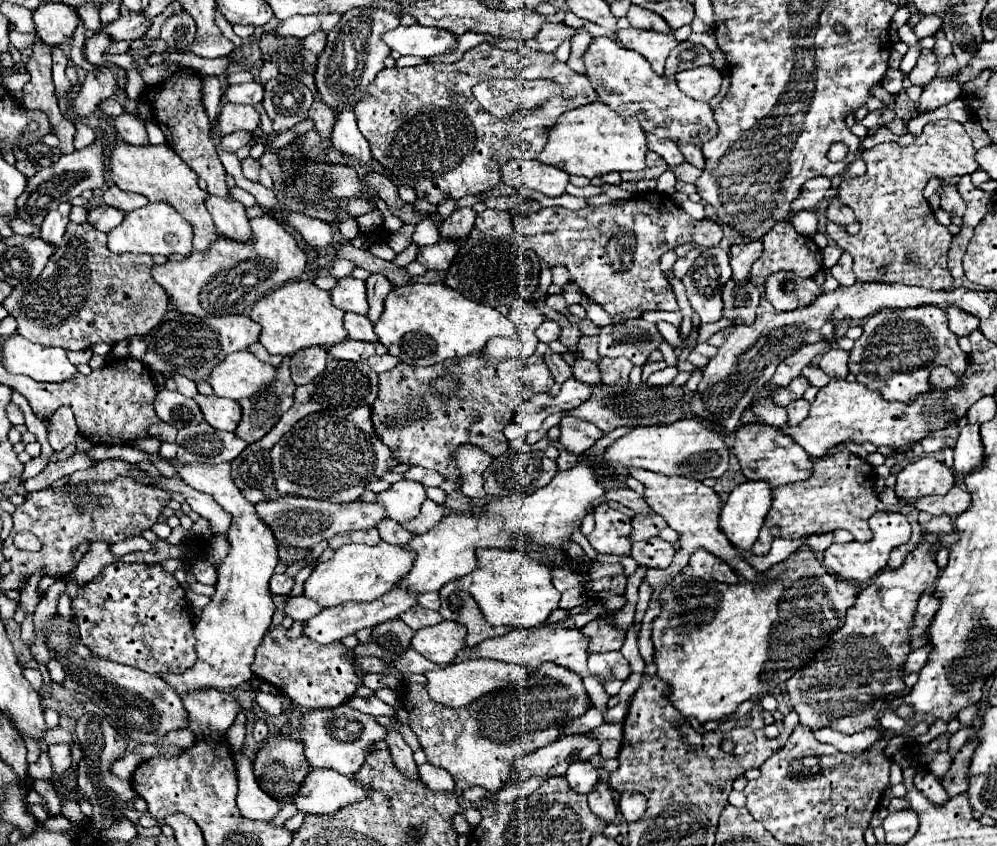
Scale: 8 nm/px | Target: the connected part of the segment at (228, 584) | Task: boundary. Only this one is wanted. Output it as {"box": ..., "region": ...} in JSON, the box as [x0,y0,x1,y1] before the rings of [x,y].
{"box":[161,462,279,696],"region":[[[193,462],[193,464],[175,464],[175,470],[177,470],[177,476],[183,482],[187,482],[195,490],[211,494],[213,500],[225,512],[229,512],[233,516],[229,532],[227,532],[229,554],[215,568],[217,570],[215,594],[211,596],[211,602],[203,608],[203,612],[201,612],[201,616],[199,616],[199,620],[193,628],[195,638],[197,638],[197,648],[195,648],[197,662],[179,676],[167,676],[166,678],[166,673],[161,674],[165,682],[169,686],[173,686],[173,690],[179,696],[185,696],[189,692],[207,690],[207,688],[235,688],[235,686],[241,686],[243,682],[249,682],[253,678],[251,664],[253,664],[253,658],[255,658],[255,648],[261,644],[265,632],[269,630],[271,616],[275,612],[275,604],[273,604],[271,592],[269,592],[269,578],[273,576],[273,570],[279,564],[279,558],[277,558],[277,540],[275,540],[271,528],[265,522],[259,520],[255,506],[251,502],[247,502],[245,496],[241,494],[241,490],[233,484],[233,478],[229,474],[231,472],[229,464],[199,464],[199,462]]]}

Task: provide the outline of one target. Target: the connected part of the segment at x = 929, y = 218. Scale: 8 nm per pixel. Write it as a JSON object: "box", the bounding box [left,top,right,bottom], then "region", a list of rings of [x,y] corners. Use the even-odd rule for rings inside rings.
{"box":[825,120,979,290],"region":[[[937,120],[927,124],[913,144],[879,144],[865,150],[861,158],[867,164],[867,172],[859,178],[843,180],[837,188],[841,202],[847,204],[861,222],[859,234],[851,236],[845,228],[833,222],[825,224],[827,236],[853,256],[853,272],[857,280],[923,286],[929,290],[951,288],[953,276],[947,270],[947,252],[953,236],[945,226],[937,224],[929,202],[923,198],[923,188],[933,176],[951,181],[957,173],[959,176],[971,175],[979,168],[973,142],[963,124]],[[909,254],[915,254],[913,264],[907,262]]]}

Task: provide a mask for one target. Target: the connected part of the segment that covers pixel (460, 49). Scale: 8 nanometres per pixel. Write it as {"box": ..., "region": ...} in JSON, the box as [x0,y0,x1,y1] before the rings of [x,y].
{"box":[446,32,494,63],"region":[[[468,32],[458,36],[457,48],[450,54],[446,54],[446,63],[453,63],[459,61],[467,50],[487,41],[487,39],[490,37],[492,38],[494,36],[488,33],[474,32]]]}

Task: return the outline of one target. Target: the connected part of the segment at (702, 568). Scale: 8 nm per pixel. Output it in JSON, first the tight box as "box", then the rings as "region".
{"box":[689,550,739,584],"region":[[[705,550],[693,552],[693,556],[689,560],[689,570],[693,576],[709,580],[709,582],[711,580],[727,582],[727,584],[739,582],[739,576],[735,574],[733,568],[729,568],[729,564],[725,564],[725,560],[721,560],[719,556],[713,556],[711,552],[705,552]]]}

